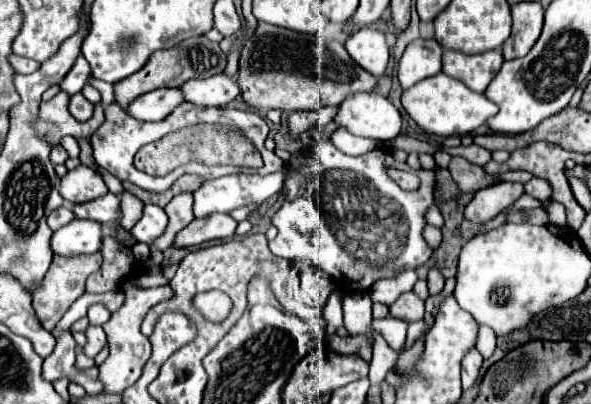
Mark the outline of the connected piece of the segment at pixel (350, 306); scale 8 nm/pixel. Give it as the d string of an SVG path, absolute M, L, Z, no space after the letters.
M368 292L346 294L344 296L344 328L356 334L370 334L370 320L372 320L372 300Z

